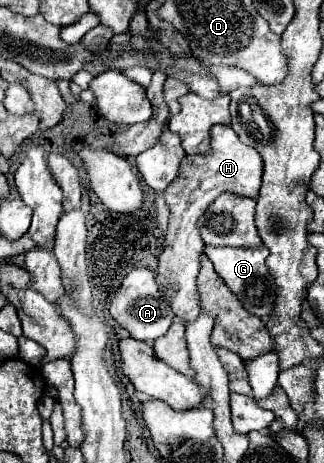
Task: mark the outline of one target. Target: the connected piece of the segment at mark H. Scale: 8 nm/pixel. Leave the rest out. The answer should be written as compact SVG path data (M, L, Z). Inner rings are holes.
M215 125L211 129L211 149L205 155L185 155L179 167L179 175L169 183L163 191L167 197L167 205L171 209L171 221L167 225L167 237L163 245L163 253L159 255L157 267L157 285L163 297L169 301L175 317L185 323L195 321L199 317L199 297L197 297L197 273L199 273L199 257L203 253L203 239L197 229L197 219L205 213L211 201L225 191L257 197L261 187L263 159L255 149L241 143L237 133L229 125Z

